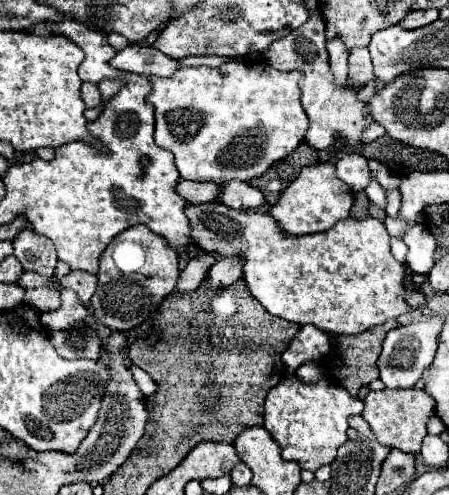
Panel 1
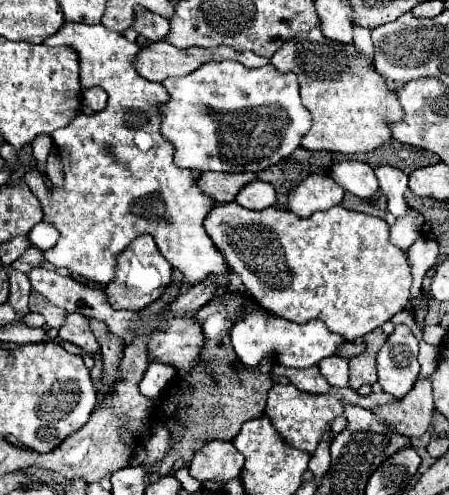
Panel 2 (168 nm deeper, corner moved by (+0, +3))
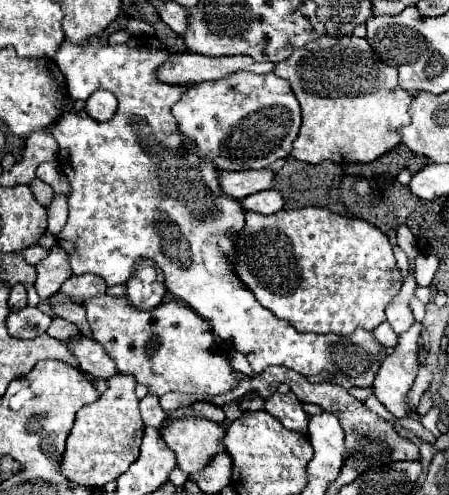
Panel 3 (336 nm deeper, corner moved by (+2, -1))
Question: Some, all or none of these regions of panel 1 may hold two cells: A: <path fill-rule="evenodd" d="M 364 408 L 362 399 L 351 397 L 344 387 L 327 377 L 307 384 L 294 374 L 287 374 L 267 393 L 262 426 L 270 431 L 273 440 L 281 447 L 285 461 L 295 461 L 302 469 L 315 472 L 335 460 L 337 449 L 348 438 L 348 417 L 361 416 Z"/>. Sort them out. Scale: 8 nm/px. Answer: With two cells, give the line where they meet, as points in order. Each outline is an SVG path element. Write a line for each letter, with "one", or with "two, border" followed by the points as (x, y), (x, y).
A: one

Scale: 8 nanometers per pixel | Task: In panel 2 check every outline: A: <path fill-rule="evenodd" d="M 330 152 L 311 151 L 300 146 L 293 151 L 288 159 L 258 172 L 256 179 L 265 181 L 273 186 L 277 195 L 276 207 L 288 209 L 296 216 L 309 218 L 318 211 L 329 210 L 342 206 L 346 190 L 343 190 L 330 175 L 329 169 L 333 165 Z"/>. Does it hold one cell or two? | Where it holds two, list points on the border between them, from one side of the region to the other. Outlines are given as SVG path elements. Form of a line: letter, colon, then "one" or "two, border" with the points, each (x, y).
A: two, border (327, 173), (309, 173), (288, 194), (286, 200), (287, 208)

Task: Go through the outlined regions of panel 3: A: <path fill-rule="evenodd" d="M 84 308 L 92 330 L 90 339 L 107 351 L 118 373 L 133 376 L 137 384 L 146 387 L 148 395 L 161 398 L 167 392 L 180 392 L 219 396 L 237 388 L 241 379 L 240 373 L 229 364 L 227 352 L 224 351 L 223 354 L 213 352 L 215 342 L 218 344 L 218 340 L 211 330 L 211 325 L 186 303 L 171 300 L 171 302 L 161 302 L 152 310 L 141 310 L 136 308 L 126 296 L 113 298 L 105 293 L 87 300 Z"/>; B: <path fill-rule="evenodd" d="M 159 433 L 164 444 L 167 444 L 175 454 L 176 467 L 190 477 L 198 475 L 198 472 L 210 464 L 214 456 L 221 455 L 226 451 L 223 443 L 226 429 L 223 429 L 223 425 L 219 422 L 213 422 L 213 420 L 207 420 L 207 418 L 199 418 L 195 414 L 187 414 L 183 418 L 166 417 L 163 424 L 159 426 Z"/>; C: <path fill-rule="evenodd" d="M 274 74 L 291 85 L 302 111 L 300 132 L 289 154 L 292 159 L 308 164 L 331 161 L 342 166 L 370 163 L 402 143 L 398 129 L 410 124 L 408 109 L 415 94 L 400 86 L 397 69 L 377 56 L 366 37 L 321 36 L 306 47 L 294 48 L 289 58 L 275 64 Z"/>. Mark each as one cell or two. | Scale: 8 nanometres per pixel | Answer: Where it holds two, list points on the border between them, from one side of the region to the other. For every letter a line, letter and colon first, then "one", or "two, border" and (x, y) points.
A: one
B: one
C: one

